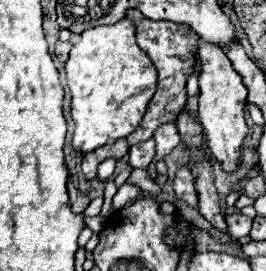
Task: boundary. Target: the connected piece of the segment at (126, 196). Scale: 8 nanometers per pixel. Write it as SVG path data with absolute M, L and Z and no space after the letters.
M124 184L124 186L120 186L118 192L116 192L116 196L114 196L114 200L112 200L114 210L120 210L120 208L124 208L126 204L132 204L132 202L138 200L140 196L142 196L142 190L140 190L138 186L134 186L134 184Z

